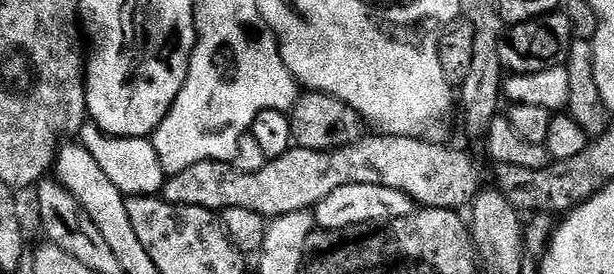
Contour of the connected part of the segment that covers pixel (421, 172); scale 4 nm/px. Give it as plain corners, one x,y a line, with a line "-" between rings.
363,134
356,142
331,151
292,146
283,156
267,161
256,173
238,172
233,162
200,161
200,165
192,165
192,169
184,169
169,176
160,195
176,205
203,207
215,213
220,213
224,209
252,209
252,213
260,213
266,216
267,220
272,220
284,213
311,210
317,207
320,201
324,201
328,193
333,193
344,185
384,185
384,189
400,189
400,193
414,200
419,208
435,207
449,211
469,208
478,192
483,190
482,175
468,152
457,151
454,147
444,147
440,143
430,143
434,141
426,137
417,139
407,135
373,134

